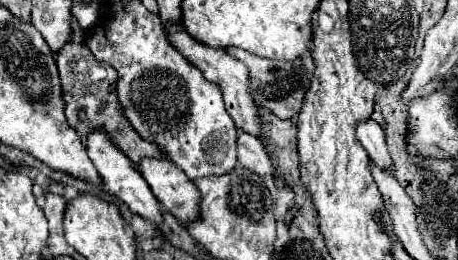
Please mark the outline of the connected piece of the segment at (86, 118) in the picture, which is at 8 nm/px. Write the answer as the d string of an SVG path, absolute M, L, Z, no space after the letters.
M67 42L57 54L57 66L59 66L63 98L65 98L65 116L81 136L91 132L95 126L105 126L105 130L111 136L115 136L113 142L135 162L135 166L143 156L157 156L157 158L163 156L163 152L159 152L155 144L147 140L139 140L139 134L133 132L127 120L123 120L123 112L119 112L119 100L115 96L115 70L109 64L95 60L95 56L87 46Z

